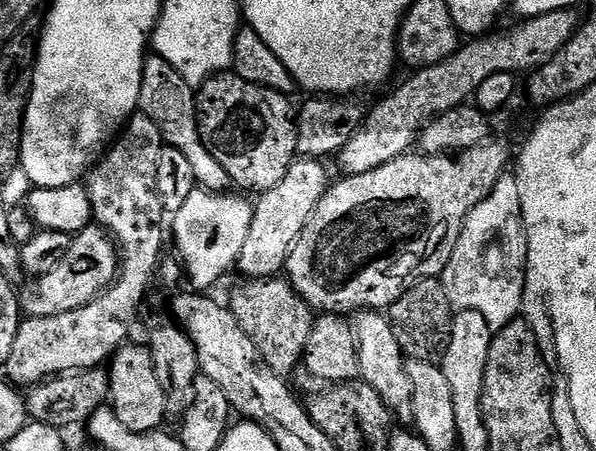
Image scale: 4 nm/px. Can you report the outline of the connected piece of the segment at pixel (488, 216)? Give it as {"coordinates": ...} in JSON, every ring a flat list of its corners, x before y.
{"coordinates":[[506,172,500,180,495,184,495,188,491,188,491,192,487,196,487,200,483,200,479,204,475,204,475,208,465,218,463,224,463,232,459,236,459,240,455,244,455,252,451,252,451,260,447,260,447,268,442,272,439,279,442,288,447,292,447,300,451,300,454,311,461,310,474,310,475,312,481,312,487,324,490,328,496,332,502,330,506,324,514,321,518,317,517,314,521,310,521,302,526,301,525,297,525,265,527,264,527,232,525,231,525,225,523,224,523,208,521,207,521,201,519,200,519,184,516,177,512,173]]}

